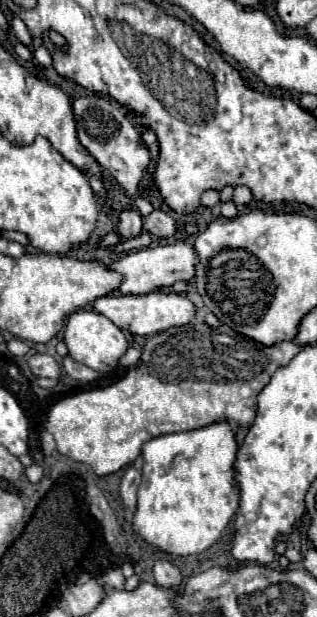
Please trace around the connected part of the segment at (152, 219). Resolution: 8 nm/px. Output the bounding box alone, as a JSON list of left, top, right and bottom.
[143,209,179,239]

